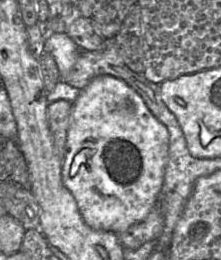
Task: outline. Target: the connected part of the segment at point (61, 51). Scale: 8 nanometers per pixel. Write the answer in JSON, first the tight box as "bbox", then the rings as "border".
{"bbox":[44,32,82,77],"border":[[[50,32],[44,41],[44,51],[53,56],[63,77],[74,67],[82,50],[66,32]]]}

